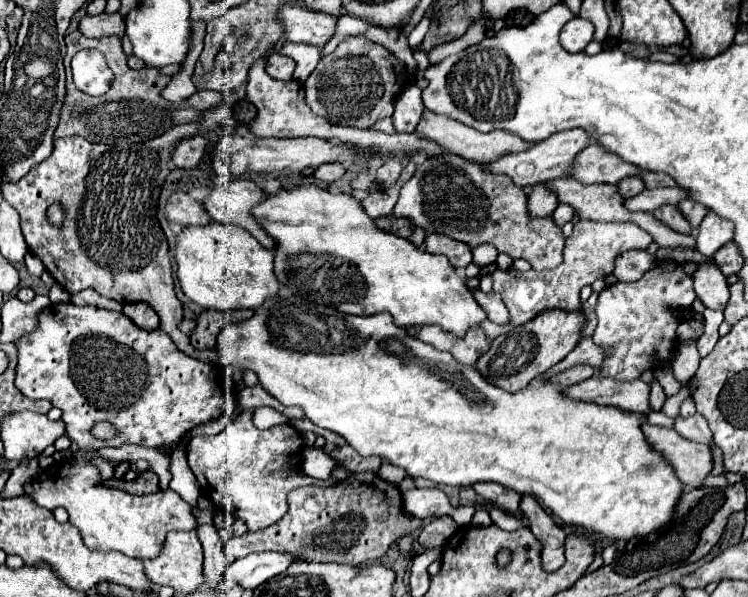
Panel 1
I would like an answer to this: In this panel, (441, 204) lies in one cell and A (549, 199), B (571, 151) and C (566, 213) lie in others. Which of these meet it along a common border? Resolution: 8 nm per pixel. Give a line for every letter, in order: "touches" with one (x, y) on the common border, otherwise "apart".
A: touches (527, 209)
B: touches (500, 174)
C: touches (555, 223)

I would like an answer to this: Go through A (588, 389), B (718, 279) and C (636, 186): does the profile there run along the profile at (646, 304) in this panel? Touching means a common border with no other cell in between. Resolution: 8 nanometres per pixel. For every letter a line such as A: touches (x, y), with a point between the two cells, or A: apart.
A: touches (617, 379)
B: touches (694, 288)
C: apart

